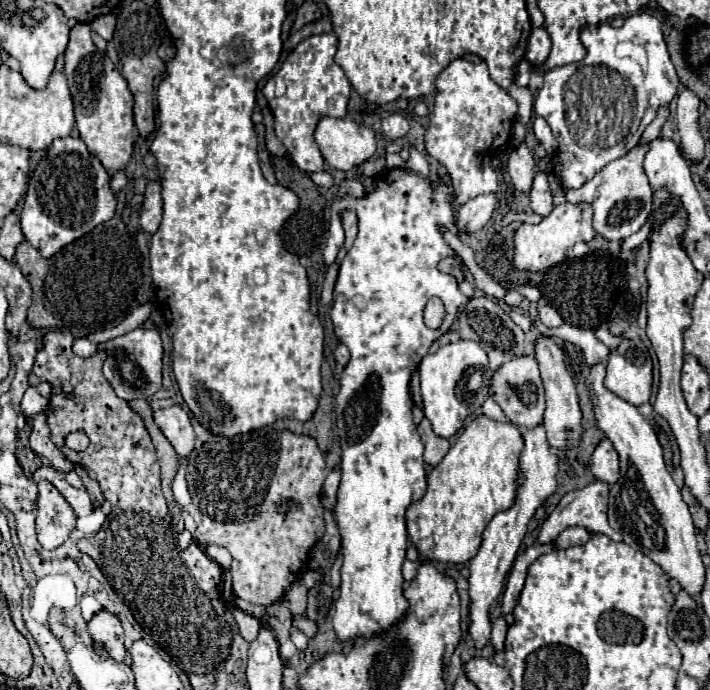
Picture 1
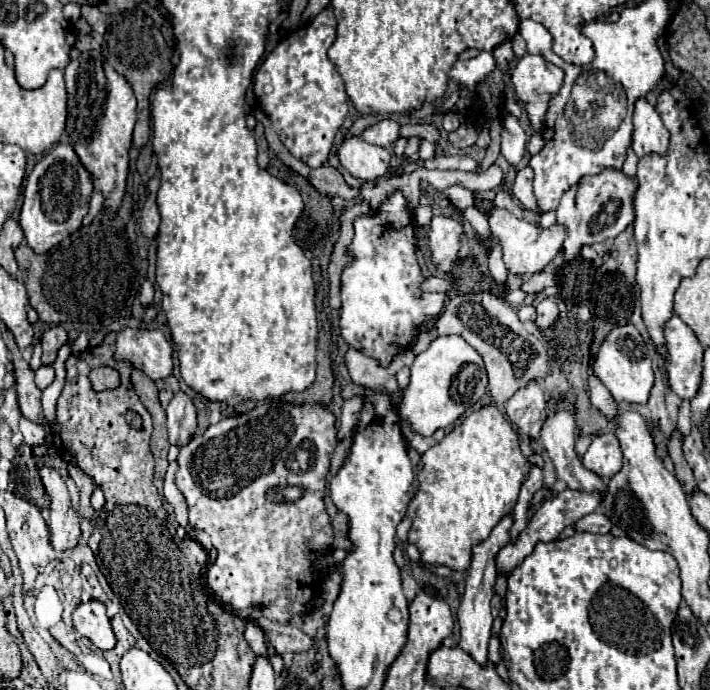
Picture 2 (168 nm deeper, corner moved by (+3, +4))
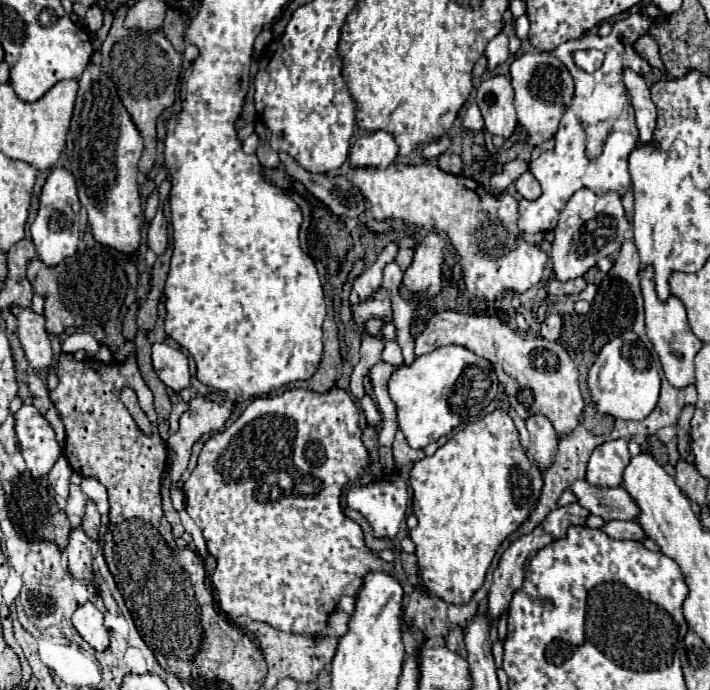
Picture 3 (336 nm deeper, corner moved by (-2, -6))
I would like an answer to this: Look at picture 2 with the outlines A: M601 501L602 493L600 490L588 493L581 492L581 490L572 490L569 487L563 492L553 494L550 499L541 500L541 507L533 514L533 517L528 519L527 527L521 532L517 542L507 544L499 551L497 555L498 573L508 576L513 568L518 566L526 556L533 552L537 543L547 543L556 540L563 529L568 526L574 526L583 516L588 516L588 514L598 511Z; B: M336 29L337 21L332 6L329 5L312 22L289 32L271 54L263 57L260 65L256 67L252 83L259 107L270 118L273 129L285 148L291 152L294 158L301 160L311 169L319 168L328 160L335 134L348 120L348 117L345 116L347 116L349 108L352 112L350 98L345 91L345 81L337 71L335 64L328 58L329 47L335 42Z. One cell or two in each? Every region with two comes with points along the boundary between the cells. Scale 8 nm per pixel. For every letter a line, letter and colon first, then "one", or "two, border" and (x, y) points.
A: one
B: one

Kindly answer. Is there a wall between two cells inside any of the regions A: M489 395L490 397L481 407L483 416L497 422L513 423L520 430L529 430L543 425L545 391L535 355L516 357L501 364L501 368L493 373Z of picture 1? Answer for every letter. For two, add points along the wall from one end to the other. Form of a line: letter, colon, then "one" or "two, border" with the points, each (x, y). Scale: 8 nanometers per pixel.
A: two, border (490, 397), (501, 409), (511, 422)

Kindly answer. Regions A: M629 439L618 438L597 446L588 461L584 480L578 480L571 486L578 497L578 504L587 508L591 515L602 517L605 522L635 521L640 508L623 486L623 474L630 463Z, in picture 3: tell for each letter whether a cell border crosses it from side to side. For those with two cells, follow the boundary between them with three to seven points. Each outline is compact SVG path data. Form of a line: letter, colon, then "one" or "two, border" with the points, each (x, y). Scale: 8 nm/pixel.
A: two, border (585, 478), (591, 484), (599, 487), (622, 485)

